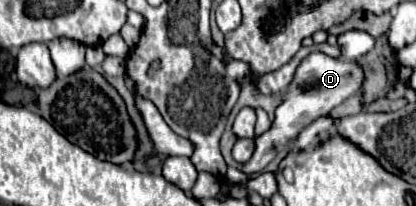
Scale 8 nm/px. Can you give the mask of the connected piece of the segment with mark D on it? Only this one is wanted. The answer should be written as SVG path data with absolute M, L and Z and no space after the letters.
M310 52L300 64L298 70L286 90L282 90L282 102L276 106L272 126L254 138L254 154L250 162L242 166L246 174L258 174L264 170L264 166L282 152L288 144L292 144L298 134L316 118L330 114L336 106L340 106L344 100L348 100L352 94L358 94L362 90L364 82L364 70L358 60L346 60L346 58L332 58L322 52Z

